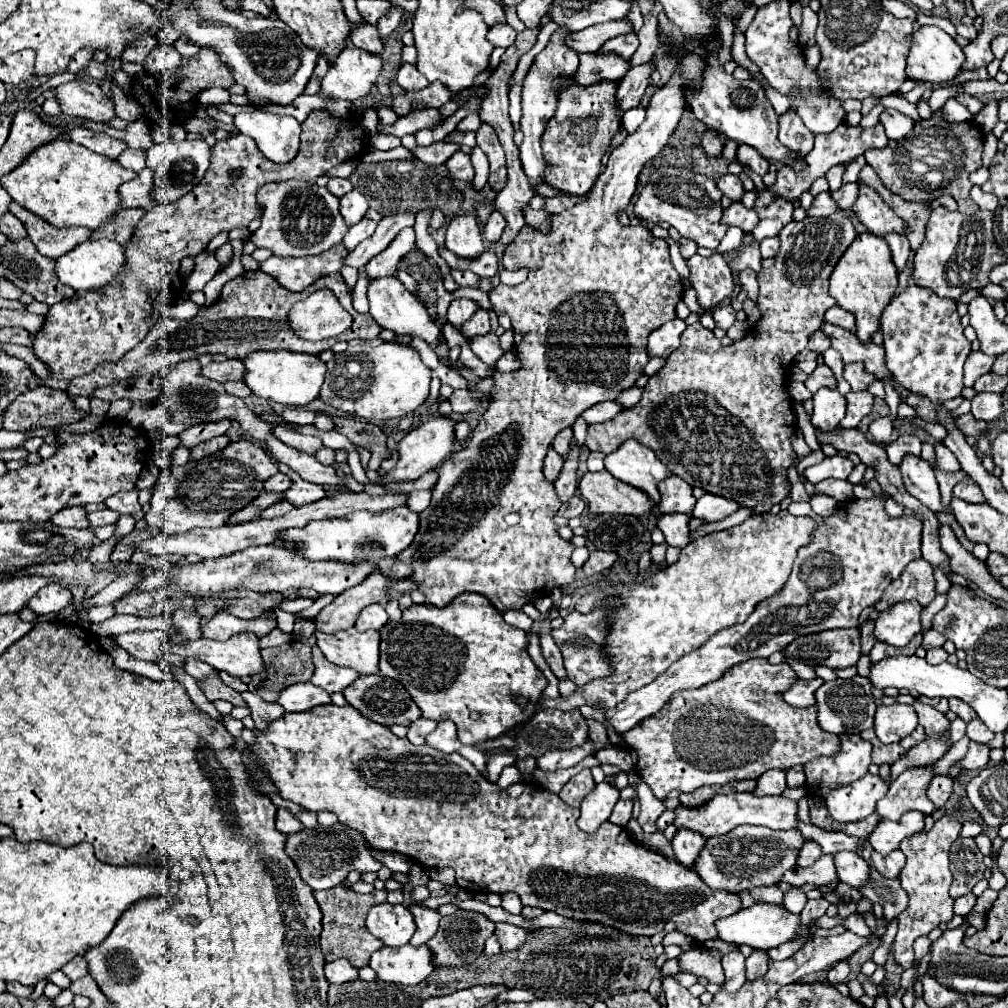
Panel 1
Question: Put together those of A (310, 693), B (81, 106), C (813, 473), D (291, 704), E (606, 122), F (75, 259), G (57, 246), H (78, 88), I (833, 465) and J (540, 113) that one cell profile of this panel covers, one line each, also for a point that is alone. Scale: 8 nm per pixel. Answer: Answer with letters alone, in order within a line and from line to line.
A D
B H
C I
E
F
G
J

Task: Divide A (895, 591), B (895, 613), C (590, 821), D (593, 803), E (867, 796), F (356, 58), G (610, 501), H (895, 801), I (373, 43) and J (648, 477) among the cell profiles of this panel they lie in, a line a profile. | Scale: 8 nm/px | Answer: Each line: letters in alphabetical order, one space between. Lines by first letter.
A
B
C D
E
F
G
H
I
J

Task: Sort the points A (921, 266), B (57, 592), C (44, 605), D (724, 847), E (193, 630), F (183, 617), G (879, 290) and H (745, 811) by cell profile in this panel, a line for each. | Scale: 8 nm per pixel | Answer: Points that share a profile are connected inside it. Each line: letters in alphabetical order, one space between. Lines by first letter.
A
B C
D
E F
G
H

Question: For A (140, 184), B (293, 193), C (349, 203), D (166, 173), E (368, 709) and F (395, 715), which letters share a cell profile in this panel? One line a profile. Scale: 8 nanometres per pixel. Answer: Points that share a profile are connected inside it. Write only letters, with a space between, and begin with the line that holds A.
A
B
C
D
E F

